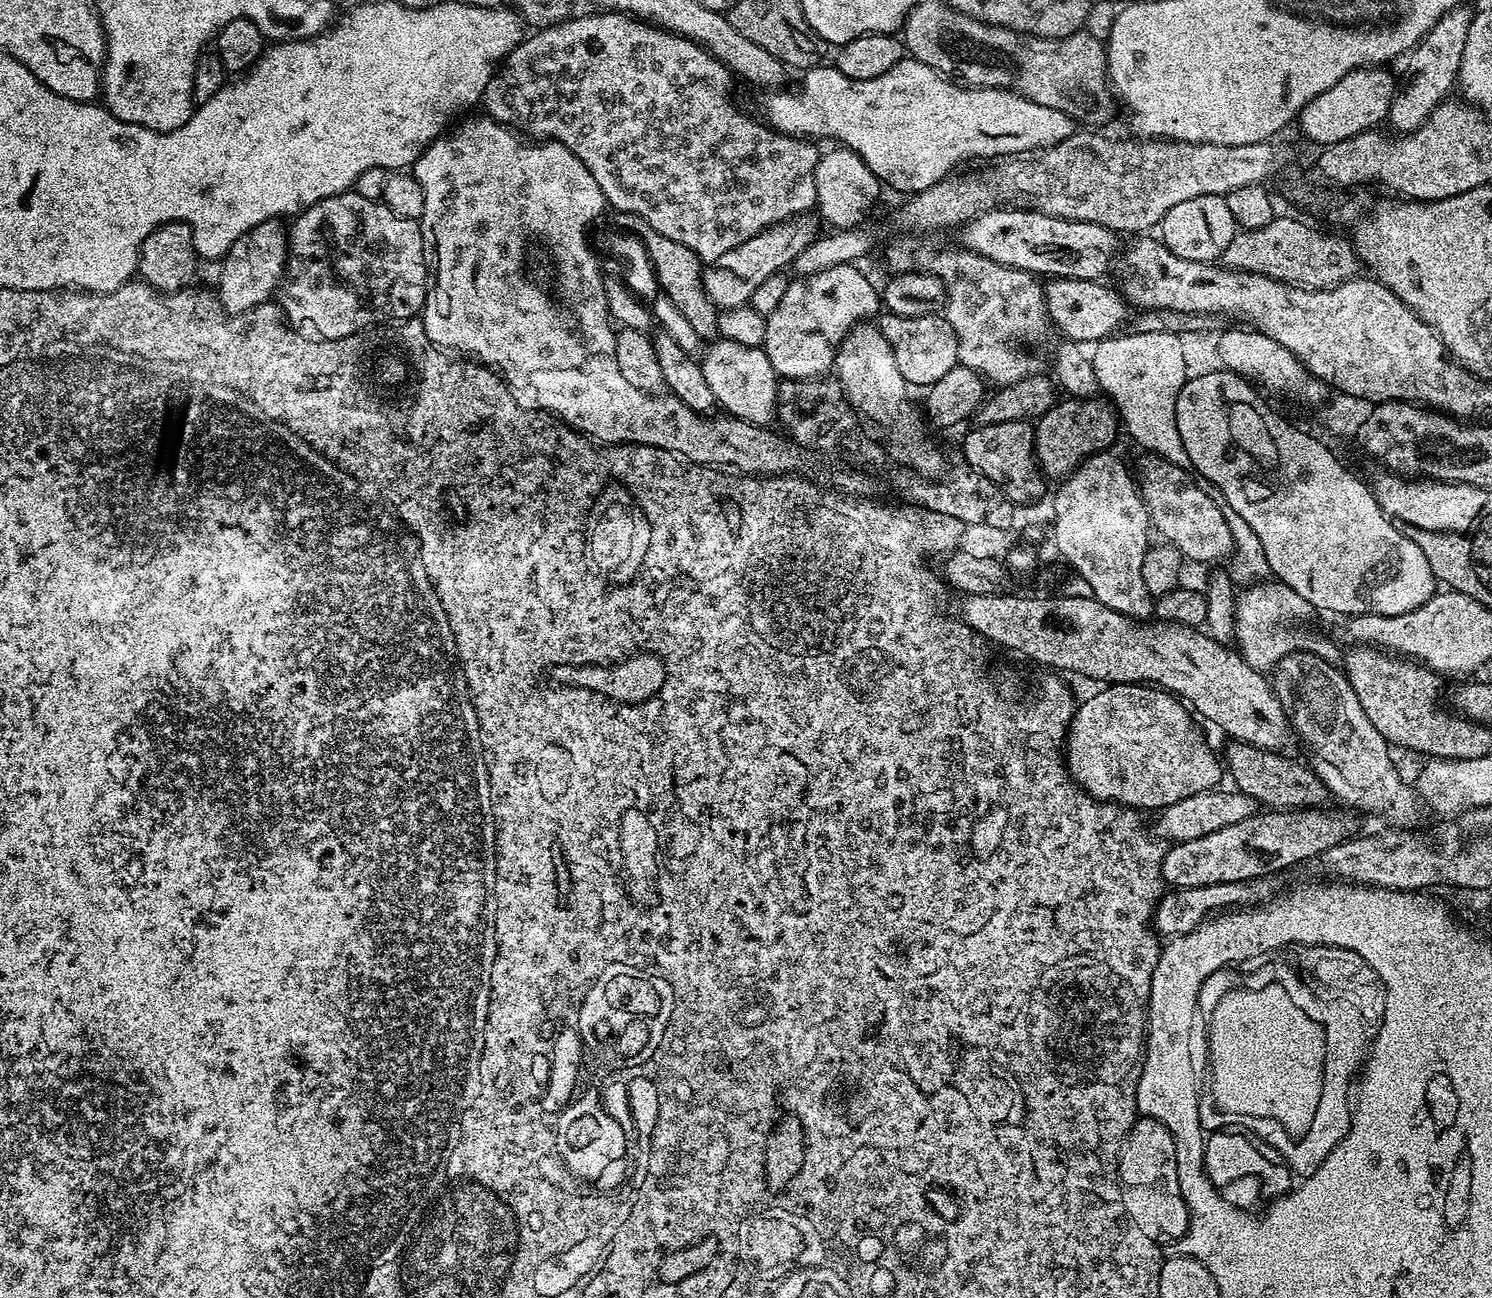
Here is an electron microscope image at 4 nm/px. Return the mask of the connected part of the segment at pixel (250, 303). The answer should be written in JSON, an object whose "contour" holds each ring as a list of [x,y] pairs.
{"contour":[[[267,220],[254,230],[250,230],[219,261],[220,292],[218,299],[224,311],[230,316],[237,316],[257,308],[259,304],[267,304],[279,289],[284,279],[284,264],[288,261],[288,234],[280,220]]]}

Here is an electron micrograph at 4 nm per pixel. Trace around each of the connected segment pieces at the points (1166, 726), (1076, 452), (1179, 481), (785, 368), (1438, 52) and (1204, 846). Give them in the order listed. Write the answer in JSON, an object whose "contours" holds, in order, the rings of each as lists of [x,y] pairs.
{"contours":[[[[1109,684],[1099,690],[1101,692],[1094,693],[1089,700],[1083,701],[1081,699],[1079,701],[1076,713],[1072,715],[1072,726],[1066,737],[1066,771],[1088,795],[1093,796],[1095,800],[1103,800],[1110,804],[1122,804],[1125,808],[1159,810],[1174,806],[1174,802],[1182,802],[1182,798],[1190,798],[1190,794],[1211,792],[1219,785],[1216,783],[1220,780],[1220,772],[1222,776],[1222,764],[1217,753],[1216,756],[1212,753],[1211,746],[1204,741],[1203,734],[1196,729],[1195,722],[1197,723],[1197,721],[1194,719],[1193,713],[1171,692],[1166,692],[1159,686],[1145,686],[1143,684]]],[[[1061,399],[1035,421],[1036,459],[1040,471],[1049,481],[1063,481],[1091,456],[1113,447],[1111,444],[1116,440],[1116,426],[1118,430],[1117,411],[1111,403],[1098,399]]],[[[1156,455],[1141,456],[1138,487],[1151,527],[1155,531],[1157,528],[1164,535],[1161,537],[1178,549],[1185,561],[1192,563],[1193,560],[1196,566],[1223,565],[1232,554],[1233,544],[1224,518],[1225,509],[1218,503],[1217,497],[1208,496],[1209,489],[1187,467],[1174,465]]],[[[848,263],[789,279],[782,302],[766,317],[766,338],[762,345],[777,377],[812,382],[820,378],[816,376],[831,373],[836,350],[848,331],[861,322],[871,321],[881,311],[881,293],[858,268],[855,263]]],[[[1468,2],[1460,3],[1447,11],[1409,53],[1406,60],[1408,64],[1402,78],[1399,77],[1392,94],[1392,105],[1388,108],[1387,123],[1393,124],[1397,133],[1407,134],[1418,130],[1436,107],[1449,99],[1451,92],[1448,91],[1451,88],[1453,91],[1459,79],[1462,53],[1475,13],[1475,7],[1472,8]]],[[[1323,807],[1305,808],[1303,810],[1260,810],[1250,818],[1242,818],[1242,822],[1234,822],[1234,826],[1225,826],[1222,830],[1214,830],[1214,834],[1206,834],[1206,838],[1190,838],[1190,842],[1172,844],[1165,851],[1162,862],[1164,883],[1169,889],[1197,888],[1198,886],[1214,886],[1239,880],[1258,880],[1271,877],[1272,872],[1284,872],[1303,860],[1315,861],[1326,850],[1343,844],[1357,835],[1356,820],[1351,811],[1324,812]]]]}

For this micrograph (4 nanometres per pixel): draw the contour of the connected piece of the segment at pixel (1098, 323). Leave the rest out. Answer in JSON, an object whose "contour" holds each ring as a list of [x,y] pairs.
{"contour":[[[1052,278],[1047,281],[1046,295],[1048,310],[1055,327],[1057,324],[1060,327],[1060,336],[1069,340],[1107,340],[1125,327],[1130,316],[1129,305],[1119,291],[1115,287],[1107,288],[1100,280]]]}

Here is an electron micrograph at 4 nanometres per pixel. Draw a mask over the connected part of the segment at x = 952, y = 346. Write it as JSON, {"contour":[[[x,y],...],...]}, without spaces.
{"contour":[[[884,314],[879,317],[878,327],[886,342],[890,342],[890,350],[894,350],[894,362],[898,362],[898,370],[902,370],[902,378],[906,378],[909,386],[916,384],[930,386],[938,382],[938,378],[950,374],[952,368],[957,367],[958,338],[954,334],[954,326],[950,326],[950,322],[943,314],[926,316]]]}

